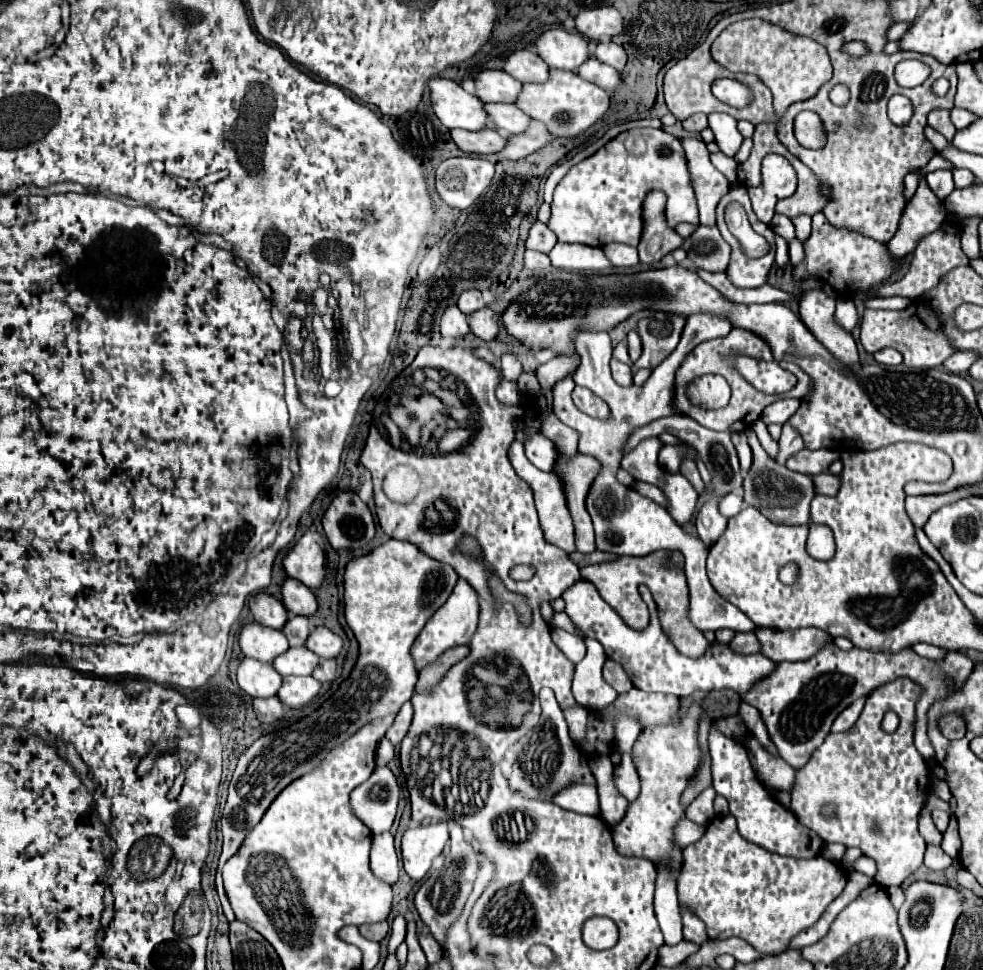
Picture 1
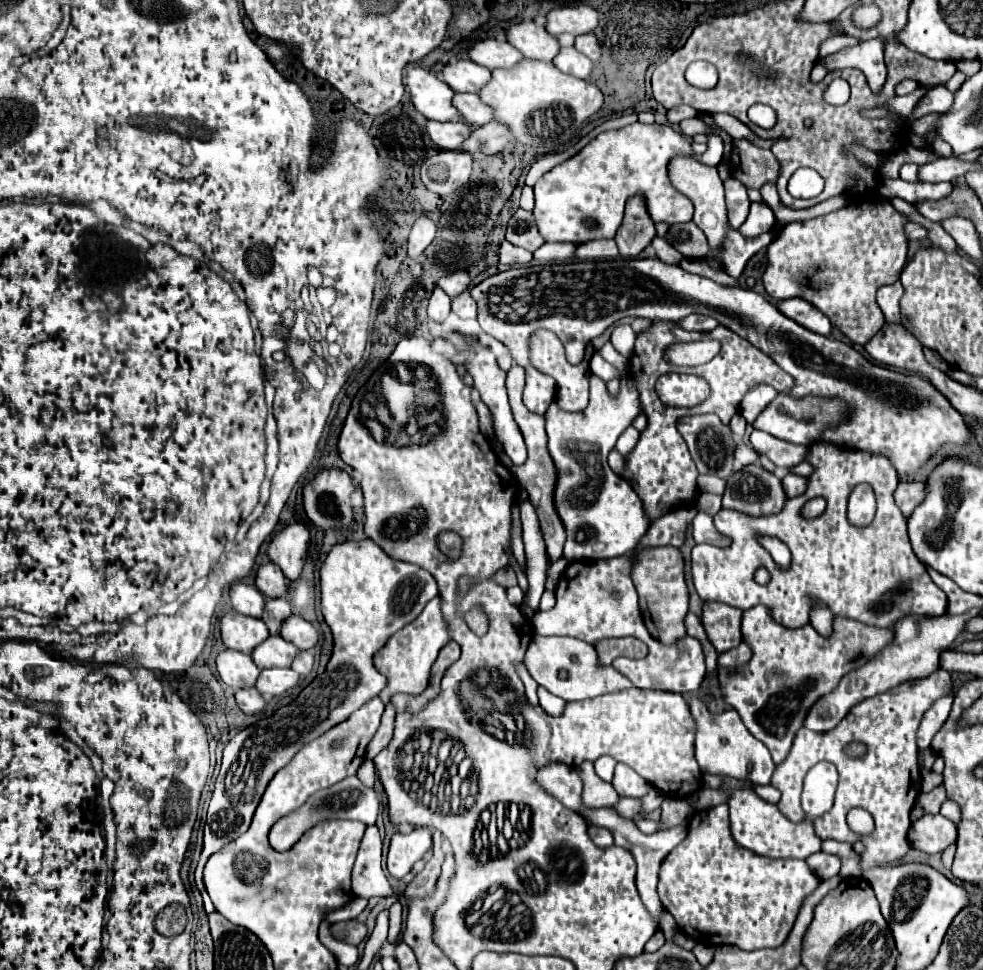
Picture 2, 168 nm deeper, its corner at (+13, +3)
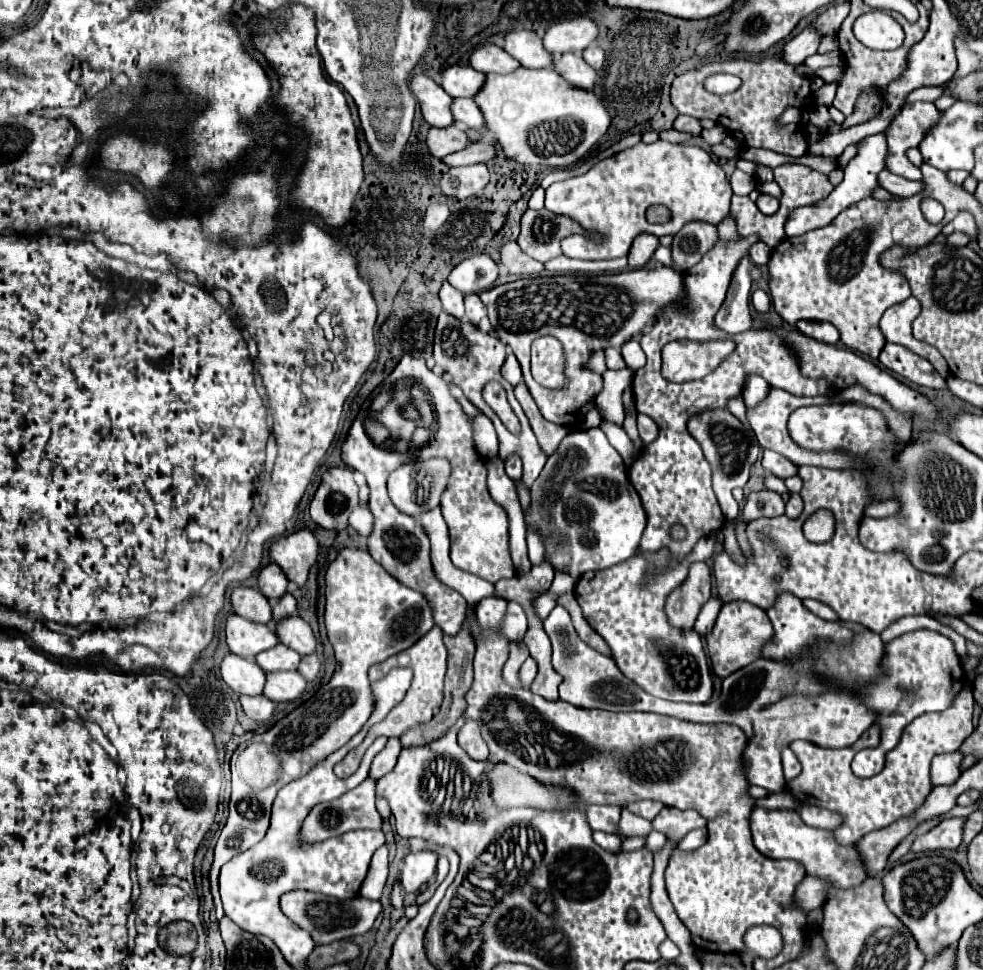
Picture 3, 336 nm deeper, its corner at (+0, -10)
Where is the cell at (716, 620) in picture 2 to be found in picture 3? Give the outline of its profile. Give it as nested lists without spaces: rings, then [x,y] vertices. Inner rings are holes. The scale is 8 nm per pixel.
[[[731,601],[725,603],[719,611],[719,617],[713,625],[713,629],[705,635],[711,669],[719,679],[729,677],[731,673],[743,669],[745,665],[757,661],[761,657],[761,649],[765,643],[773,639],[773,625],[767,617],[767,613],[747,601]]]

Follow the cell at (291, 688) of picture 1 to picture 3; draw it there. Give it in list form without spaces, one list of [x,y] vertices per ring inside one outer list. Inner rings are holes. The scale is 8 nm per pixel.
[[[277,671],[267,673],[267,683],[263,695],[271,701],[293,701],[297,699],[307,687],[307,681],[297,671]]]

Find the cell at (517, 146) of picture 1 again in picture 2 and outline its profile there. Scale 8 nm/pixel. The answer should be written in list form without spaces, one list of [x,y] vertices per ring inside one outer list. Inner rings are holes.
[[[492,120],[490,124],[474,128],[472,136],[462,144],[462,150],[470,154],[498,154],[508,146],[508,140],[514,140],[510,128]]]

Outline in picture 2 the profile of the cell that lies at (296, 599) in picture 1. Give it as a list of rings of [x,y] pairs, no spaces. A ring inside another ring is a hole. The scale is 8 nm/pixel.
[[[268,562],[268,564],[262,564],[258,568],[258,574],[256,574],[256,588],[268,598],[286,598],[288,596],[288,582],[282,574],[282,570]]]

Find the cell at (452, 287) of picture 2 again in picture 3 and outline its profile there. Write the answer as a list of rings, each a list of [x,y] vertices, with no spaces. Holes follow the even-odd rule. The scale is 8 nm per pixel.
[[[477,253],[463,259],[449,273],[449,281],[463,293],[481,293],[493,287],[497,271],[499,271],[497,263],[487,253]]]

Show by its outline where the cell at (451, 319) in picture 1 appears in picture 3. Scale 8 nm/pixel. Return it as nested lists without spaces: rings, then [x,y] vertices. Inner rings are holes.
[[[445,281],[441,285],[441,291],[439,291],[439,297],[441,297],[441,303],[443,303],[443,309],[455,317],[463,317],[463,293],[459,289],[455,289],[449,281]]]

